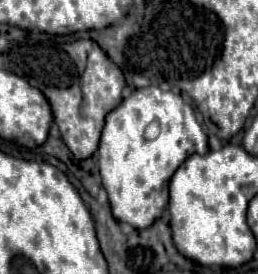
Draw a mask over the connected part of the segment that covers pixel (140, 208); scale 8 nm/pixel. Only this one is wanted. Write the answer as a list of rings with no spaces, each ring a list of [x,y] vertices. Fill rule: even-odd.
[[[158,86],[136,88],[128,98],[124,98],[112,112],[106,116],[106,126],[102,130],[100,146],[98,146],[98,166],[102,176],[102,186],[108,192],[108,200],[112,206],[112,214],[118,222],[126,222],[132,228],[148,228],[154,218],[158,218],[168,204],[168,182],[176,172],[178,164],[186,160],[190,154],[208,152],[208,138],[198,124],[194,110],[176,94],[162,92]],[[160,120],[160,136],[154,140],[144,138],[144,128],[152,122]]]

